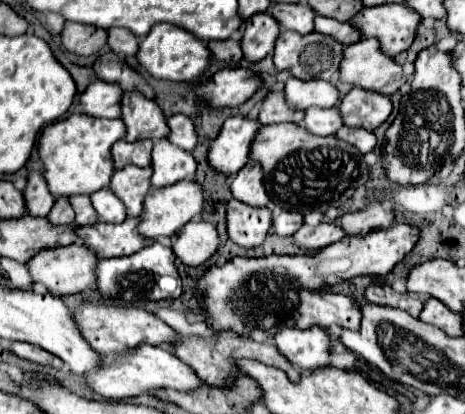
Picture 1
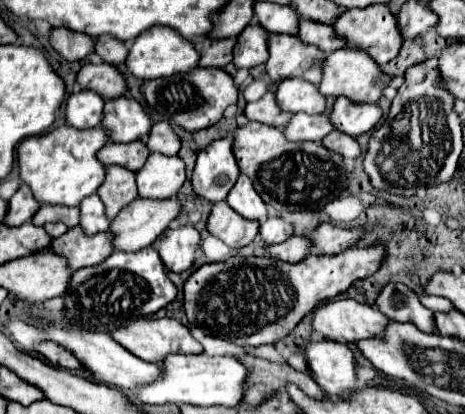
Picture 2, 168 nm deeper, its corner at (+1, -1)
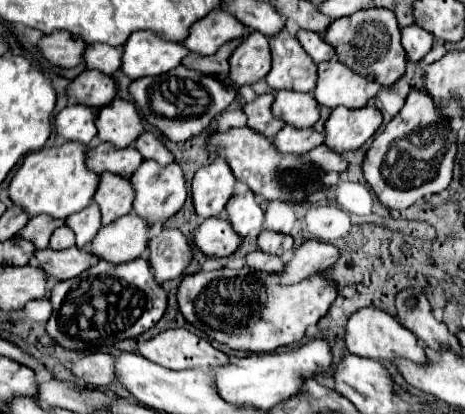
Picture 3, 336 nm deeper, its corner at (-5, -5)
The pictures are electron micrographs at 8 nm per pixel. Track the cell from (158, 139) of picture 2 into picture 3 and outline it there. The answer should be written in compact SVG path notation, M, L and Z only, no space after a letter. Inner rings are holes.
M143 133L135 141L135 149L143 155L143 159L153 159L159 165L169 165L173 163L173 155L165 149L161 139L153 133Z

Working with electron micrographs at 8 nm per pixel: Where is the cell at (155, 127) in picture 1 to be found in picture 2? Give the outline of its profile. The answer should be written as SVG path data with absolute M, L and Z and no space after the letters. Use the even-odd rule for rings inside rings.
M117 97L105 103L103 127L109 131L111 141L131 143L147 139L151 125L149 115L133 97Z

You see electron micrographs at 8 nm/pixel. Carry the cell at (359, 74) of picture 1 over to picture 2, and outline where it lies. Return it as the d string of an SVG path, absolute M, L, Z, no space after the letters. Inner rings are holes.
M343 47L339 51L333 51L323 65L323 79L319 83L319 89L323 95L339 97L345 95L357 103L377 103L383 97L383 89L389 85L391 77L381 71L381 67L371 59L365 49L359 47Z

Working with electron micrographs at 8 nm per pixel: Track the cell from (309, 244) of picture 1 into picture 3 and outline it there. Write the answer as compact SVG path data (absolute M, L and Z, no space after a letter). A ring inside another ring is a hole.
M253 251L249 255L245 255L245 267L253 269L253 271L263 271L263 273L279 273L283 269L283 259L279 257L271 257L267 253L259 253Z

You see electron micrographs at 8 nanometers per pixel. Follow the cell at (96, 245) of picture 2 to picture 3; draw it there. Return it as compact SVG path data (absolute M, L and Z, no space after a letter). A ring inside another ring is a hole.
M47 247L37 251L33 257L37 259L37 265L45 271L49 281L67 281L95 263L95 257L87 249L77 247L63 251L53 251Z

